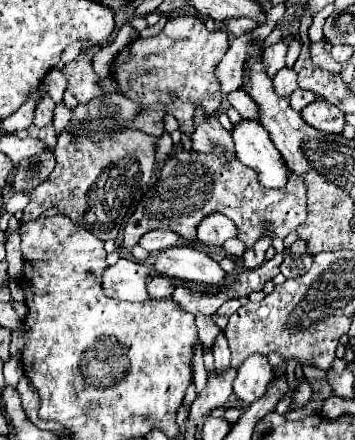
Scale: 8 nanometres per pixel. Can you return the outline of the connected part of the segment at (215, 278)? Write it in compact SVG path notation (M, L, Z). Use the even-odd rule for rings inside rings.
M186 245L170 247L158 253L154 269L158 275L190 283L204 283L204 285L224 283L228 277L228 273L220 267L218 261Z

